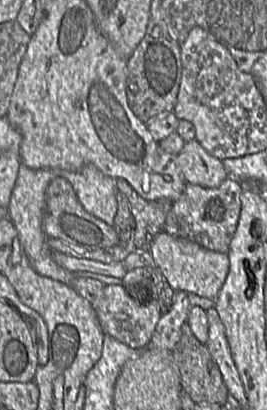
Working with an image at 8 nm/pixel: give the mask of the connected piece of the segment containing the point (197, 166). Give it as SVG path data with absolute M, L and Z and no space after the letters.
M197 139L185 142L176 163L187 183L216 188L228 178L222 160L210 155Z

